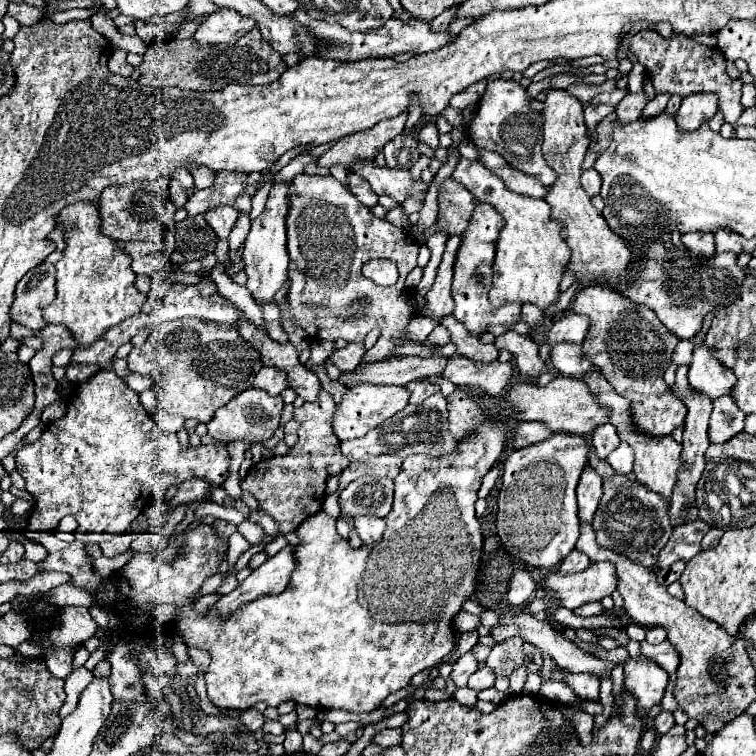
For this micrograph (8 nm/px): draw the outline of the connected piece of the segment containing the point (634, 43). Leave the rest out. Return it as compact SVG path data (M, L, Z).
M643 30L631 38L629 50L645 66L657 94L667 92L667 94L679 94L685 98L693 92L715 92L719 96L719 110L723 112L725 122L733 126L743 113L741 82L731 80L727 76L725 58L717 48L701 46L689 36L677 36L677 32L673 32L671 38L663 38L655 30Z

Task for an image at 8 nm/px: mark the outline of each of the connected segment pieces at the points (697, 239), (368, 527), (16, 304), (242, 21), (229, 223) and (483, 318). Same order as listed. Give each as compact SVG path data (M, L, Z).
M687 232L685 236L681 236L681 242L683 242L693 254L703 254L703 256L715 254L713 232Z
M359 516L353 520L353 526L359 532L361 540L367 544L367 542L381 540L383 530L385 530L385 520L377 516Z
M39 264L29 270L15 290L11 318L31 330L45 328L43 308L55 300L55 266Z
M225 8L221 12L207 16L207 20L193 34L193 40L195 44L199 44L199 48L209 44L235 44L253 26L255 20L247 20L239 12Z
M219 206L219 208L213 208L213 210L205 212L205 218L211 224L211 228L215 230L217 238L227 240L229 232L233 230L233 226L239 218L239 212L233 206Z
M477 204L473 218L463 234L463 244L459 248L455 260L455 276L453 276L453 300L455 310L453 316L473 334L479 336L487 332L489 326L505 326L513 328L521 320L521 308L517 304L505 304L503 308L491 308L489 304L489 286L493 276L493 258L495 258L495 242L503 228L503 216L491 204Z

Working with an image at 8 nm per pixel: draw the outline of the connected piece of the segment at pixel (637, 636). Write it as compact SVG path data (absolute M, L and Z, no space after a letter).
M636 623L628 624L625 627L625 631L626 631L628 637L633 641L641 643L645 640L646 629L642 626L639 626Z

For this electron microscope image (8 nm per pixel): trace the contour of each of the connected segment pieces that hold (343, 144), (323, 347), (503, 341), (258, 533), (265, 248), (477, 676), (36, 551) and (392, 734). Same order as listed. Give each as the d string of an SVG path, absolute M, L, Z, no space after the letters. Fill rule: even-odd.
M407 112L403 116L375 124L371 130L363 130L363 132L345 136L345 138L337 140L331 150L327 150L323 156L319 156L317 164L327 166L327 168L339 164L345 170L351 170L351 166L357 160L373 162L375 156L383 150L383 146L389 140L393 140L397 134L403 132L405 122L407 122Z
M315 342L315 350L311 352L311 358L309 358L307 366L311 368L315 364L323 364L333 350L335 350L335 344L333 342Z
M507 330L501 336L497 336L495 346L497 346L497 350L503 350L503 348L509 350L517 358L515 362L519 364L519 370L523 374L539 376L539 374L547 372L545 362L539 358L539 348L531 338L521 336L515 330Z
M245 520L237 526L237 532L249 540L249 544L259 544L261 542L261 536L265 534L263 528L259 528L259 524L253 524L251 520Z
M275 182L265 210L251 220L251 230L247 234L245 246L243 246L243 260L245 260L245 272L249 276L247 288L257 300L259 306L273 302L275 292L283 286L287 280L287 264L289 264L289 252L287 252L287 226L285 218L289 214L289 186L291 182Z
M489 666L479 668L471 678L469 678L469 688L473 690L483 690L483 688L491 688L495 684L495 672Z
M25 540L22 544L25 548L25 558L35 563L43 561L48 555L46 549L41 544L33 543L29 540Z
M387 728L375 734L373 744L381 744L385 748L389 746L399 746L401 744L401 728Z

